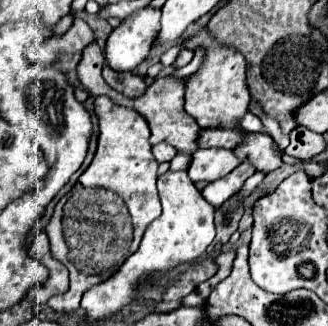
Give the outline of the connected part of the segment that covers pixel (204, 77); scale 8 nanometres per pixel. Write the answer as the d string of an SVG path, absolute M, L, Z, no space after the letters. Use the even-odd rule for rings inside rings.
M201 30L183 40L185 48L195 50L197 46L205 46L207 54L199 70L189 78L185 88L185 112L199 124L201 130L207 128L241 128L239 120L249 112L251 96L245 84L245 58L231 48L215 42L207 30Z

